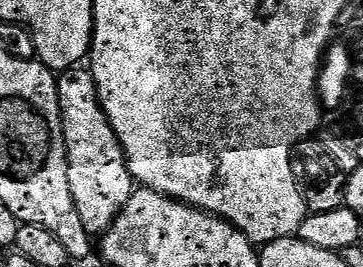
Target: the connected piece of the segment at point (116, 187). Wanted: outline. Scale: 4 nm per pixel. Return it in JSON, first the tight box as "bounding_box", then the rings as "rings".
{"bounding_box":[57,67,136,235],"rings":[[[75,67],[61,70],[57,74],[58,98],[60,99],[60,115],[62,116],[62,134],[66,144],[68,159],[68,187],[72,191],[74,210],[80,215],[80,223],[92,235],[101,235],[110,228],[111,223],[118,218],[120,211],[128,203],[135,191],[136,182],[130,174],[126,156],[122,150],[116,131],[112,131],[112,123],[102,109],[98,98],[98,88],[89,68]]]}

